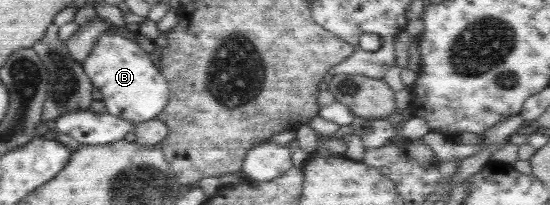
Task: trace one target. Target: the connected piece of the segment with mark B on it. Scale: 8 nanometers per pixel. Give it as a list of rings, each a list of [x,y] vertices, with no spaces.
[[[106,31],[97,39],[81,66],[93,87],[102,93],[108,113],[138,123],[154,119],[164,111],[166,103],[169,103],[168,95],[171,95],[169,83],[160,75],[152,75],[150,56],[136,41],[122,33]]]

